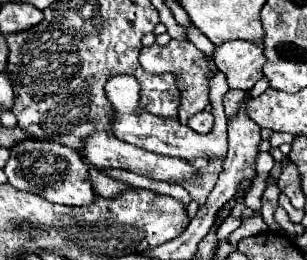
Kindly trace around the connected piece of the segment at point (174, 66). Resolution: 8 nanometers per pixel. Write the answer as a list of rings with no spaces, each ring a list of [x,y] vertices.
[[[171,39],[170,43],[164,47],[160,47],[160,45],[144,47],[140,51],[140,65],[144,71],[150,71],[150,73],[178,73],[178,81],[180,81],[180,89],[182,89],[182,103],[180,103],[178,119],[182,125],[188,125],[188,119],[192,115],[204,111],[204,107],[210,103],[208,101],[210,69],[206,65],[206,61],[202,59],[202,51],[196,49],[192,43]]]

